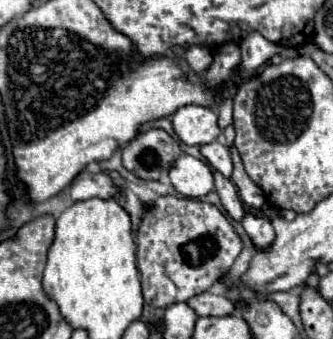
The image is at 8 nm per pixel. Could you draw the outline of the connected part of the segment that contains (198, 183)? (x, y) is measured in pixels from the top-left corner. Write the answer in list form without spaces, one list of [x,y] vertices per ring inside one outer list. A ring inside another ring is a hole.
[[[181,153],[179,159],[171,165],[169,179],[177,193],[183,197],[203,197],[213,191],[213,173],[201,159],[195,159],[187,153]]]

